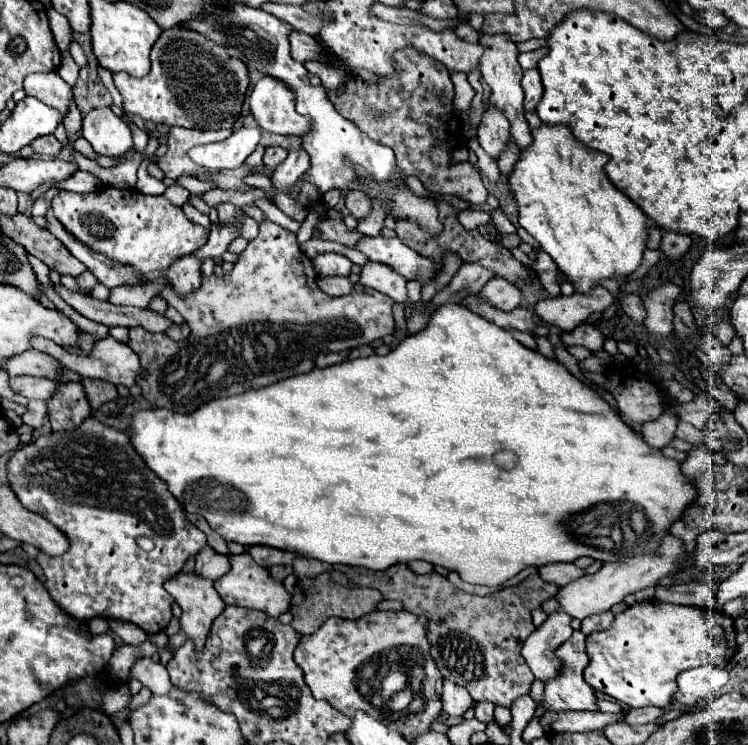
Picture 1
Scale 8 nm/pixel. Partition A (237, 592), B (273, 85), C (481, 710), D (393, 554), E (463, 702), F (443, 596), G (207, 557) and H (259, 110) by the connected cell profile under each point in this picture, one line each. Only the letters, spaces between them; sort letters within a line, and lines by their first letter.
A
B H
C
D
E
F
G

